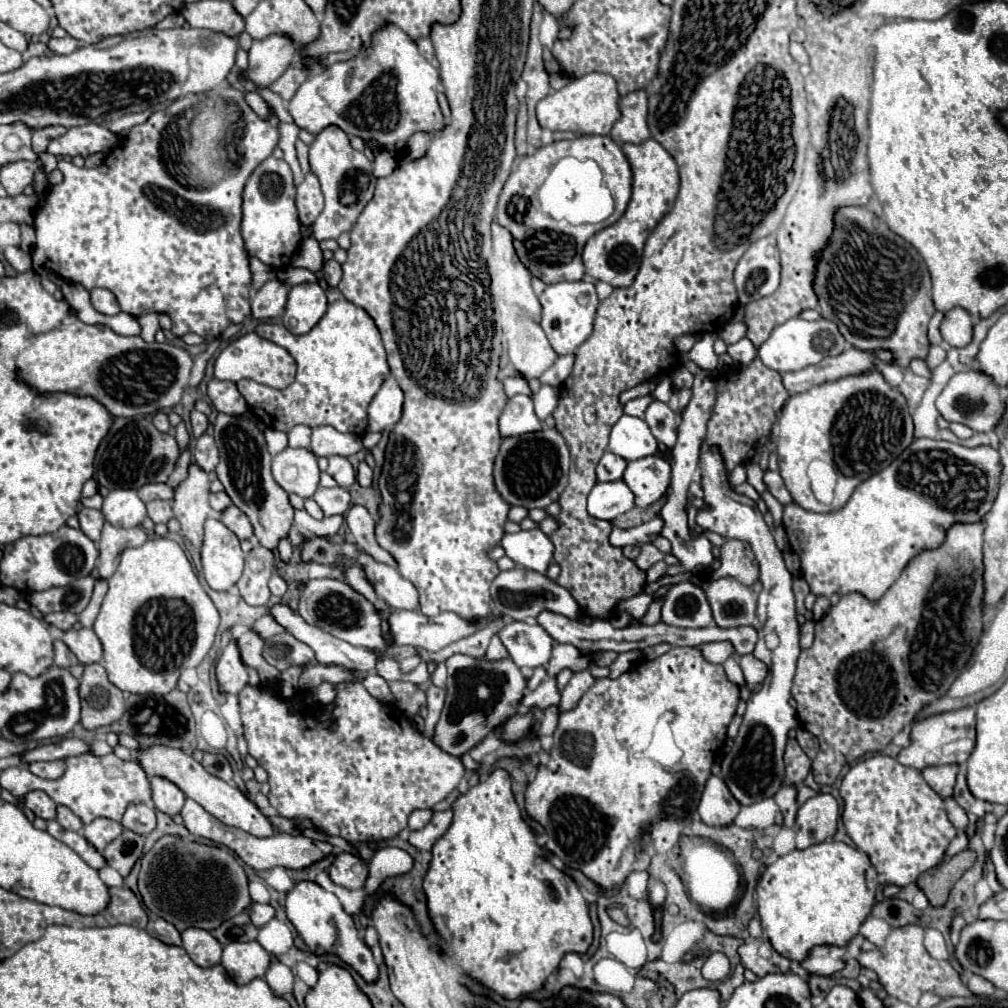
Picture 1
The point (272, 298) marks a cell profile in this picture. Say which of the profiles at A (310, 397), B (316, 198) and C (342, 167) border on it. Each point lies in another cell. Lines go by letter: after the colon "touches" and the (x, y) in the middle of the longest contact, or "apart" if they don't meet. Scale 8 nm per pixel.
A: touches (268, 320)
B: apart
C: apart

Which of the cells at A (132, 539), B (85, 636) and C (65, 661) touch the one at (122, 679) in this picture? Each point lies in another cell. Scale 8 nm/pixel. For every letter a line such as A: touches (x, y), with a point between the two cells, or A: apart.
A: touches (122, 552)
B: touches (100, 643)
C: apart

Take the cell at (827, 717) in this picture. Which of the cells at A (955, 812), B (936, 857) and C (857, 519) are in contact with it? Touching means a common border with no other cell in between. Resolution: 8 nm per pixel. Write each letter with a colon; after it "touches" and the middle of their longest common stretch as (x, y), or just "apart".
A: apart
B: touches (864, 757)
C: touches (909, 562)

